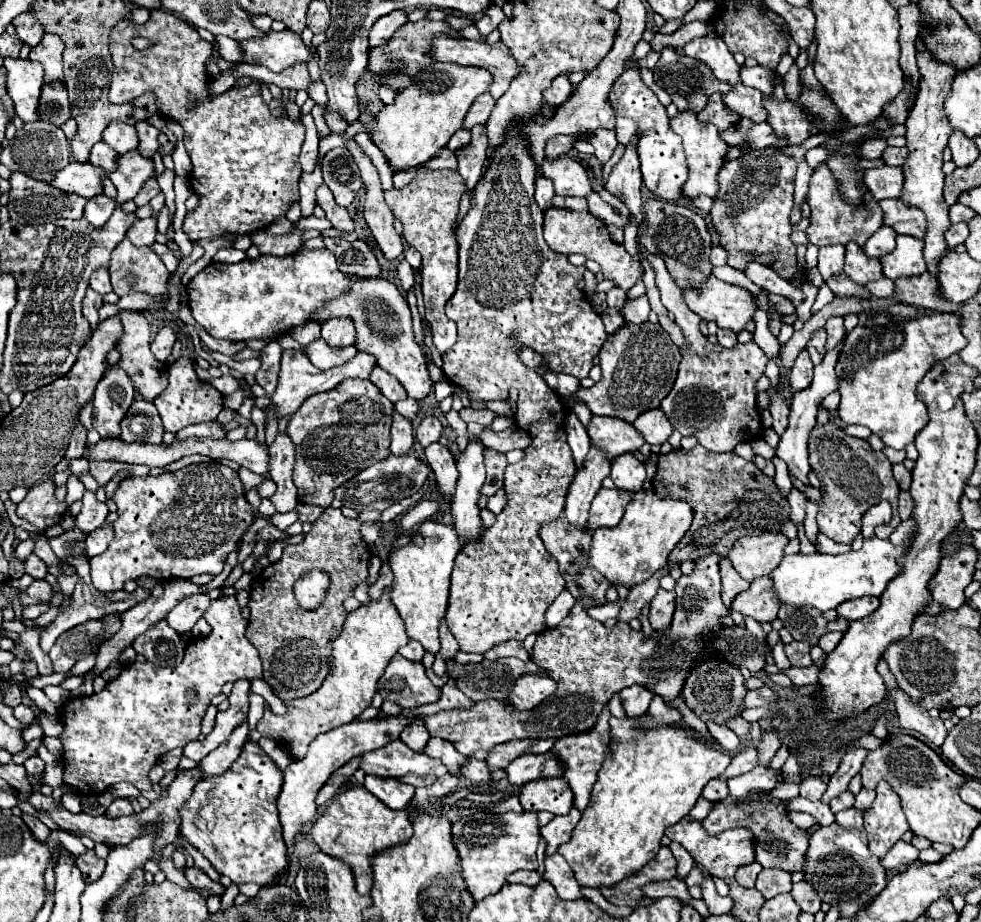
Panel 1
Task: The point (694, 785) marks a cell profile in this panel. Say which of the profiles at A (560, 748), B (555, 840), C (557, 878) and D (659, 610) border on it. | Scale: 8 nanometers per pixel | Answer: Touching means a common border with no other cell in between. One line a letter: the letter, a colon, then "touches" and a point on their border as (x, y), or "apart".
A: touches (601, 765)
B: touches (571, 833)
C: touches (570, 866)
D: apart

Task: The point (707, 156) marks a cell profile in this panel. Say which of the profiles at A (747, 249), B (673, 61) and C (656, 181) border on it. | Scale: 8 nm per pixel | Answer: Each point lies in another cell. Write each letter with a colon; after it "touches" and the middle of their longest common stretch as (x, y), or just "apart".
A: touches (716, 179)
B: touches (688, 109)
C: touches (683, 150)

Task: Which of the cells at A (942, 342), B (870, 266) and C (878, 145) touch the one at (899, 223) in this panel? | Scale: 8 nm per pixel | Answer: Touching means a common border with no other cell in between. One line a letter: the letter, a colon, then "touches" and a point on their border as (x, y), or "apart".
A: apart
B: apart
C: apart

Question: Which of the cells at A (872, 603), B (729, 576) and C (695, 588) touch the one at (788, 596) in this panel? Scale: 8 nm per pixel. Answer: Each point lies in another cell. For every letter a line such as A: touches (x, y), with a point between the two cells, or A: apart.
A: touches (857, 598)
B: apart
C: apart

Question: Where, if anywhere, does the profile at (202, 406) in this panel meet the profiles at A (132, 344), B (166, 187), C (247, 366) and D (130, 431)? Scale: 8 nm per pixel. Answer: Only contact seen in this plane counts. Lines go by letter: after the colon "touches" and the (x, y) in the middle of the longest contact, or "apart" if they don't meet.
A: touches (165, 387)
B: apart
C: apart
D: touches (159, 416)

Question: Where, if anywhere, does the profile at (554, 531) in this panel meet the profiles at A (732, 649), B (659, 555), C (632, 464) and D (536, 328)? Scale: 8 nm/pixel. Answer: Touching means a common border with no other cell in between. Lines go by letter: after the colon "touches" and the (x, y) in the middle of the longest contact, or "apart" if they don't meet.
A: touches (587, 596)
B: touches (594, 566)
C: apart
D: touches (547, 549)

